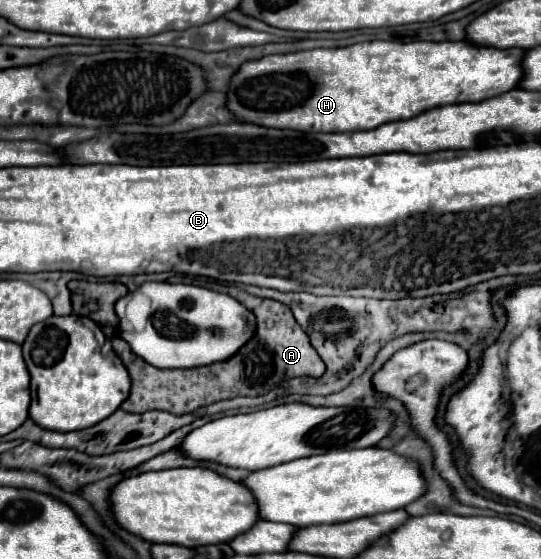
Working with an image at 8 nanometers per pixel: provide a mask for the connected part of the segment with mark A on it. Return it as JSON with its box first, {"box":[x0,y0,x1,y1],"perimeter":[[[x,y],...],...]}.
{"box":[111,283,325,415],"perimeter":[[[211,283],[209,287],[235,297],[257,315],[255,337],[247,345],[243,345],[239,353],[235,353],[231,359],[223,363],[213,363],[209,367],[195,367],[195,369],[165,369],[165,371],[147,365],[141,357],[137,357],[129,349],[129,345],[123,339],[113,337],[111,339],[113,349],[121,357],[133,381],[131,395],[123,403],[123,411],[145,413],[145,411],[159,409],[159,411],[169,411],[173,415],[183,415],[183,413],[193,413],[199,407],[217,403],[221,399],[265,395],[279,383],[293,377],[303,377],[303,375],[321,377],[325,373],[325,363],[309,343],[309,337],[305,335],[305,331],[297,325],[287,305],[273,299],[253,297],[235,285],[221,287],[221,283]]]}

